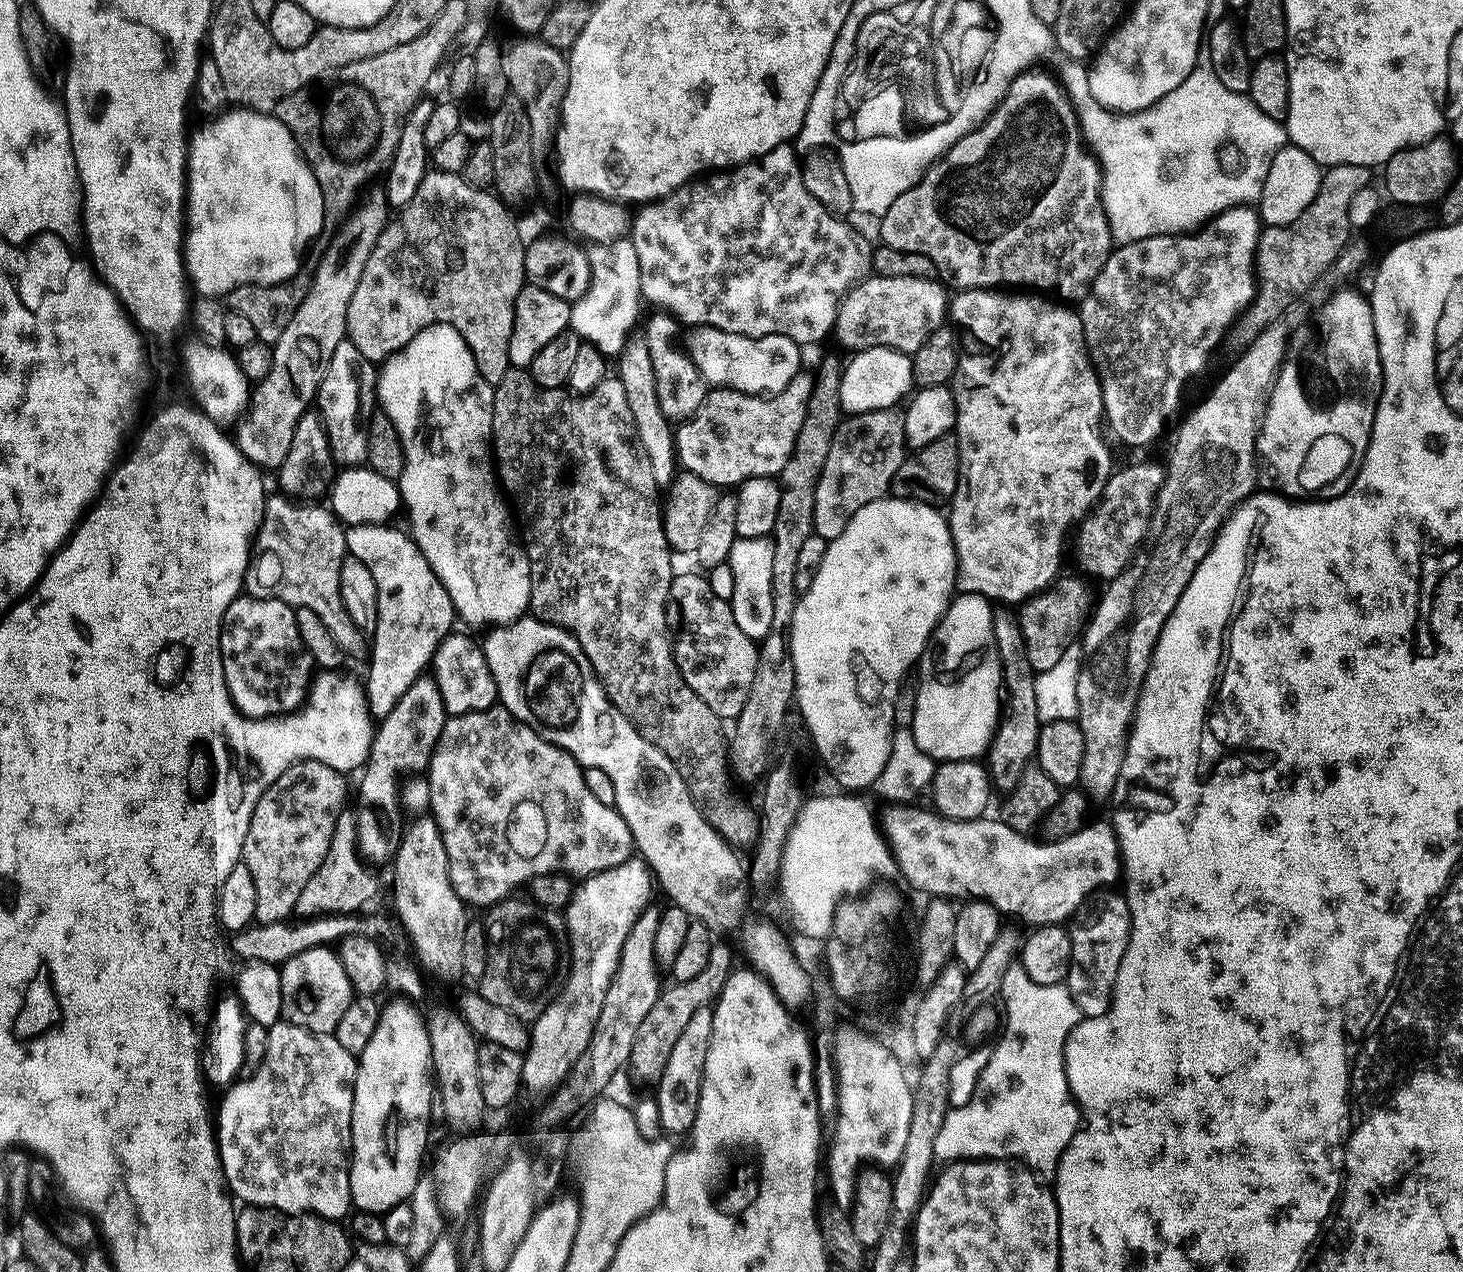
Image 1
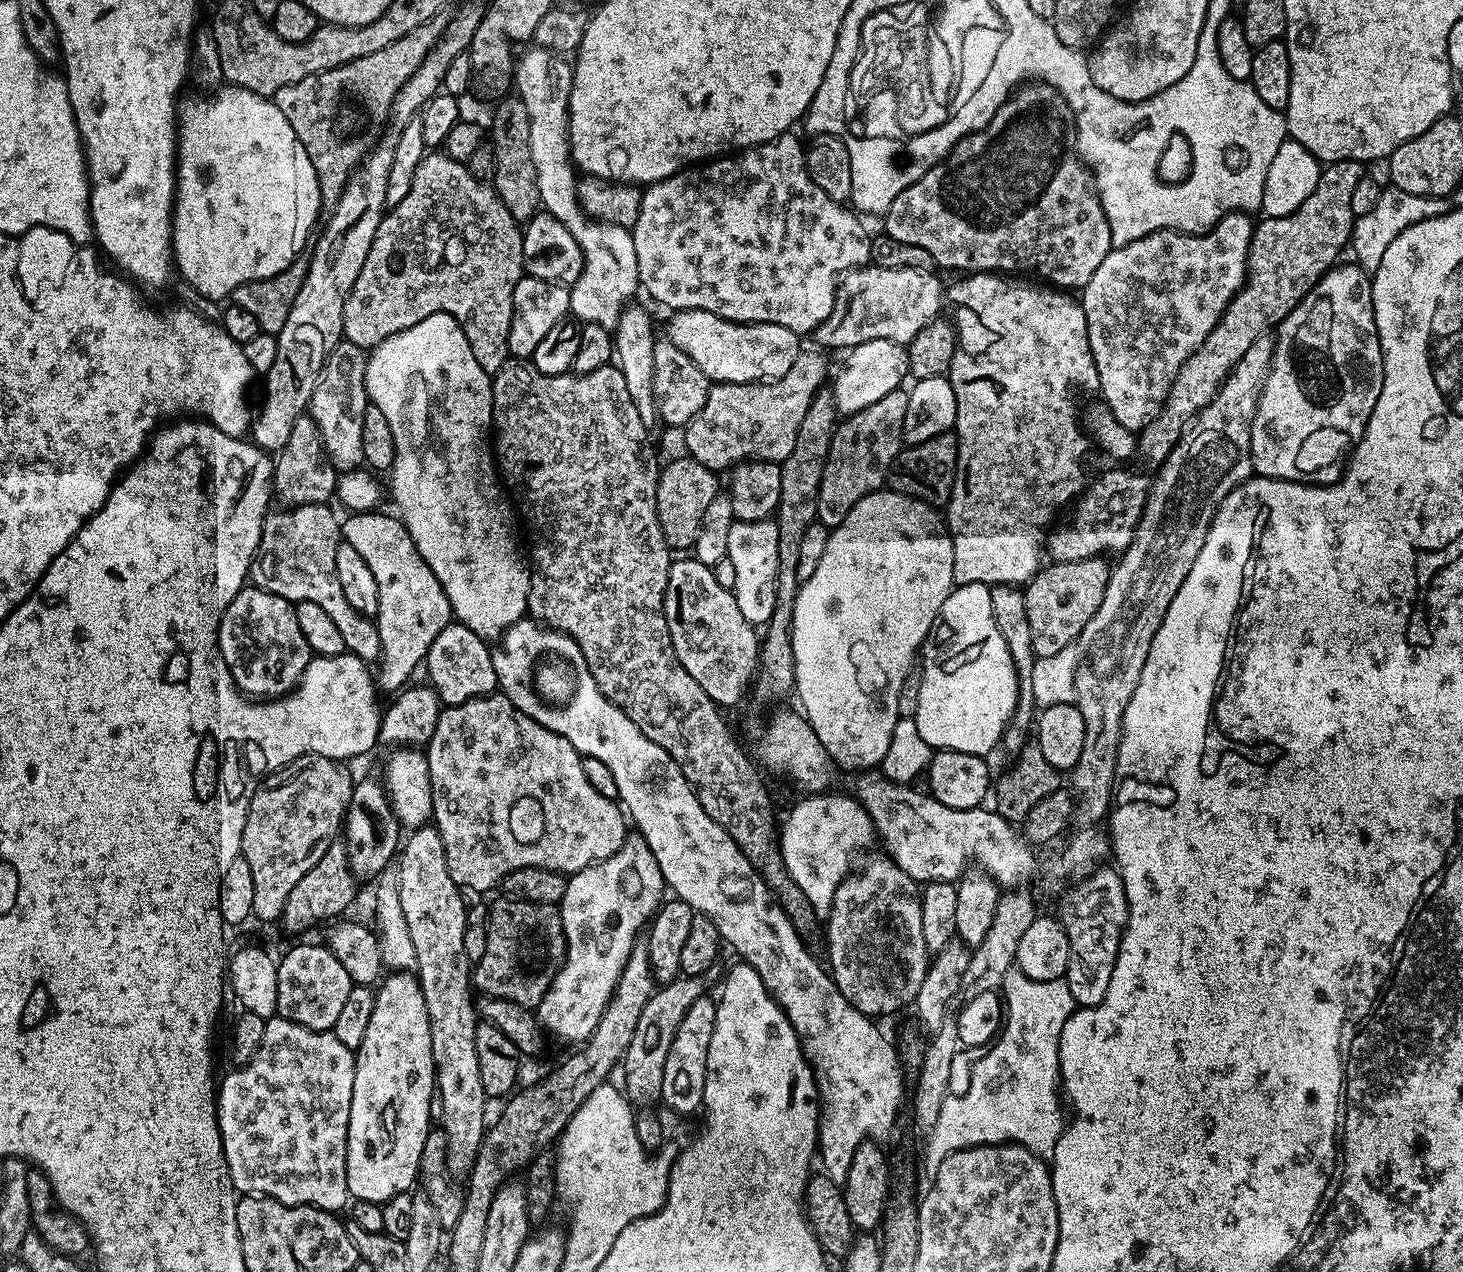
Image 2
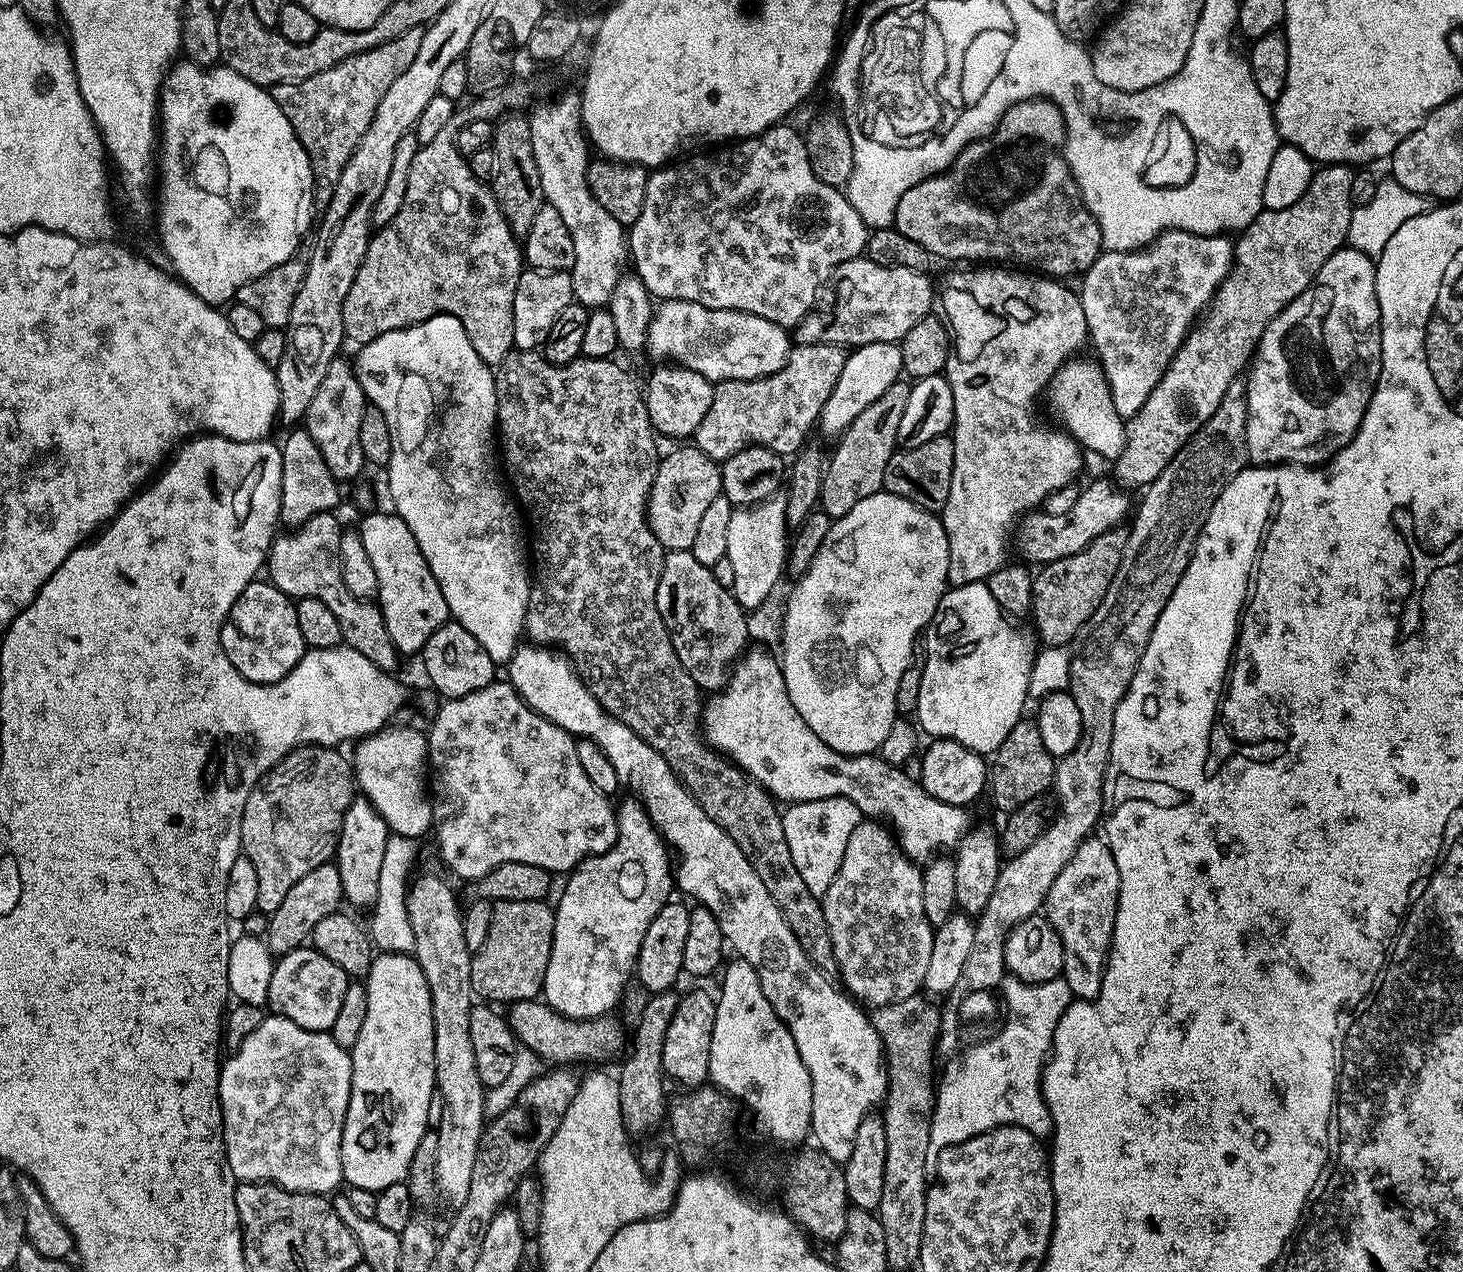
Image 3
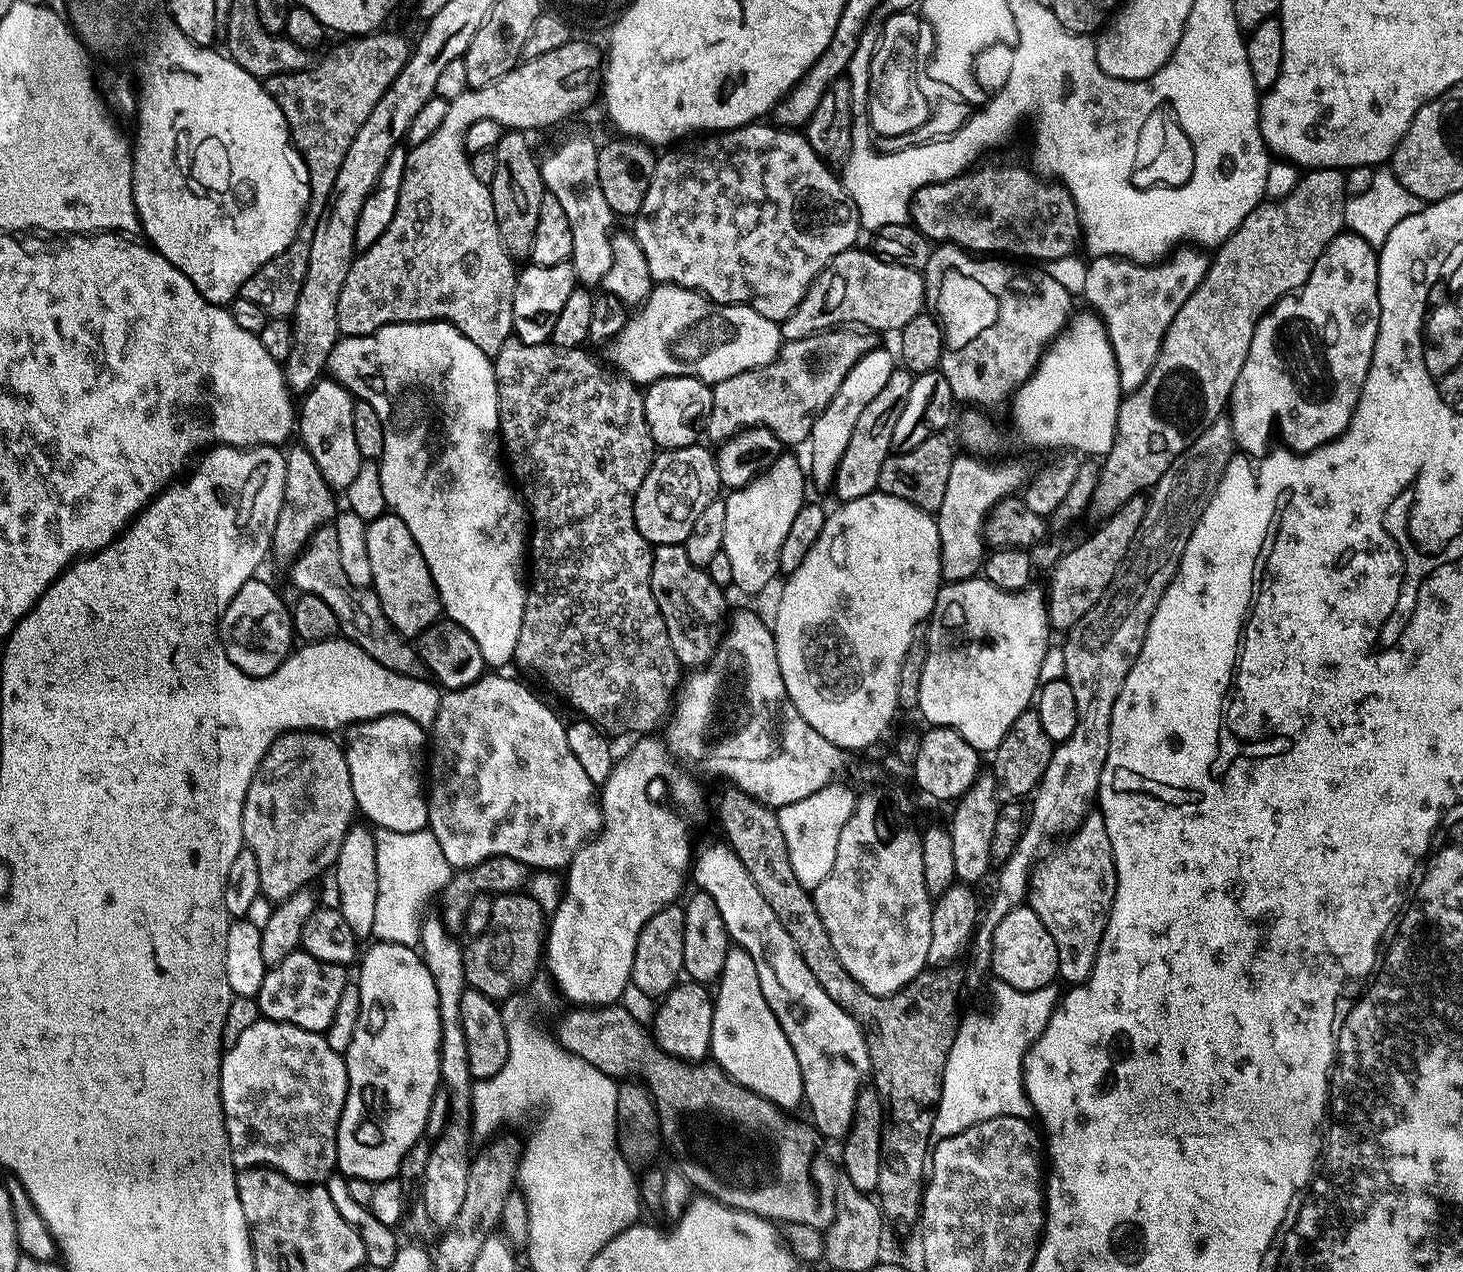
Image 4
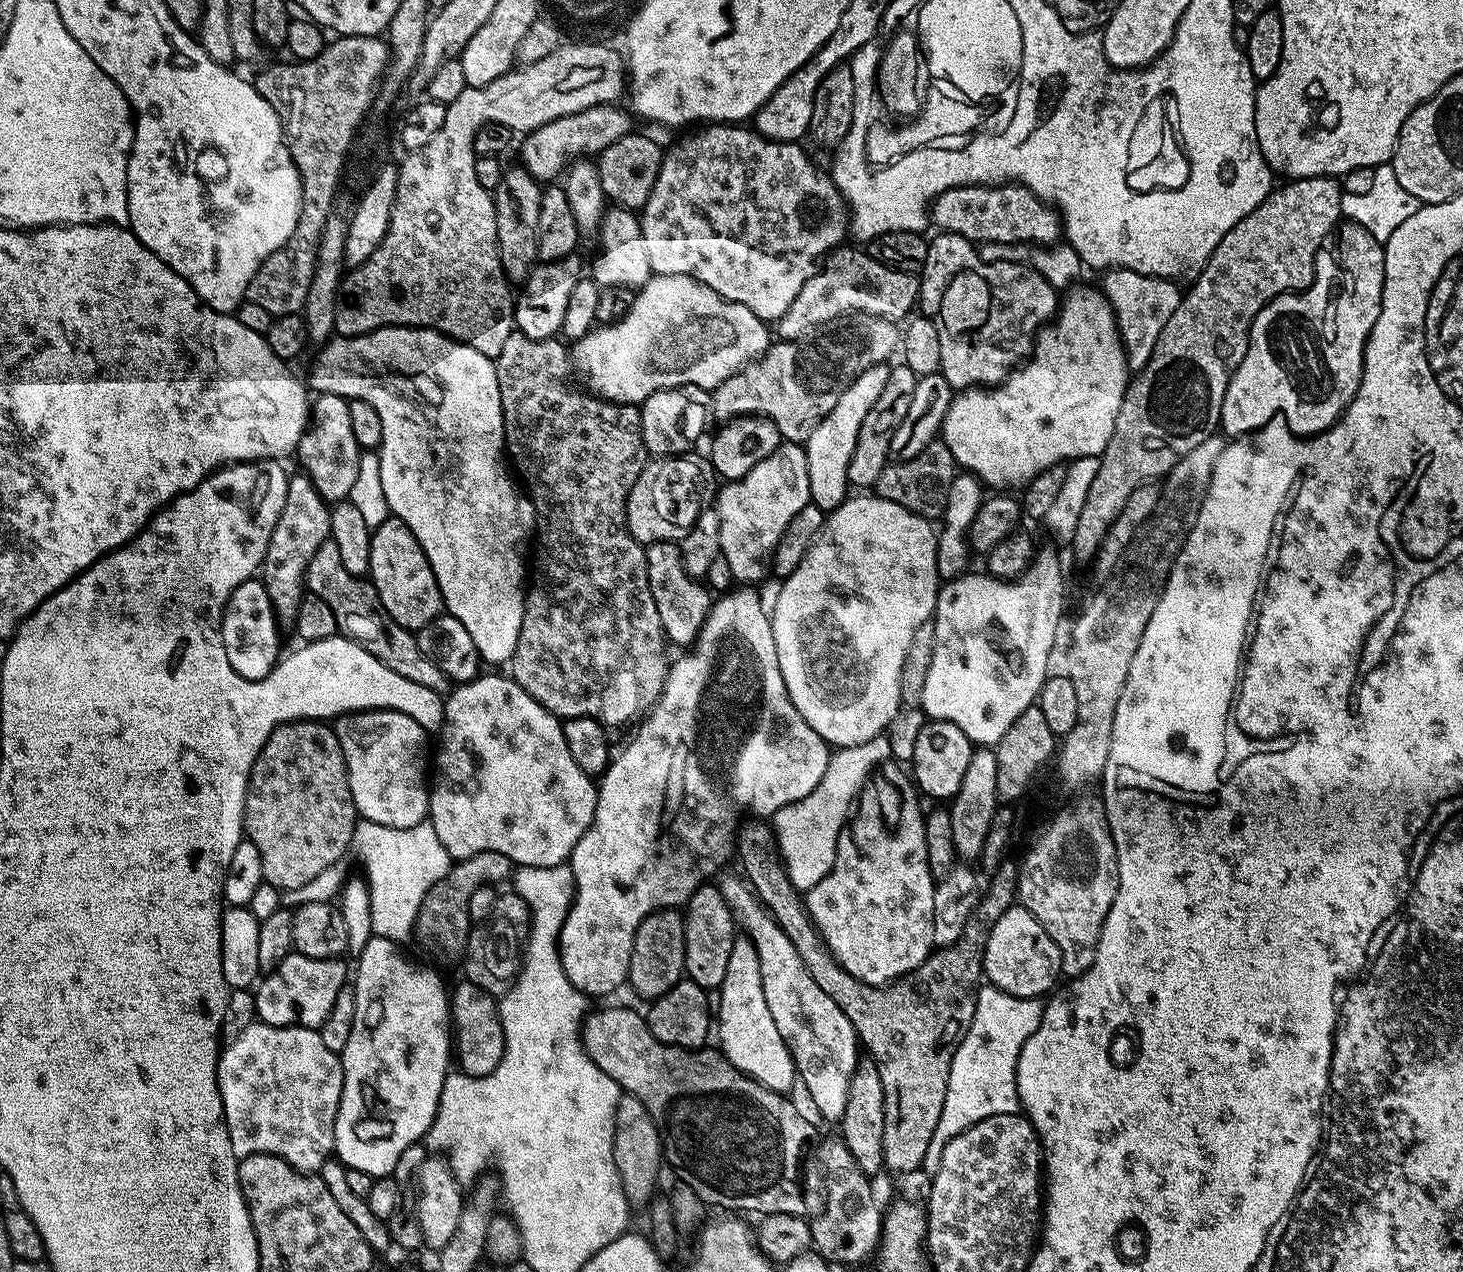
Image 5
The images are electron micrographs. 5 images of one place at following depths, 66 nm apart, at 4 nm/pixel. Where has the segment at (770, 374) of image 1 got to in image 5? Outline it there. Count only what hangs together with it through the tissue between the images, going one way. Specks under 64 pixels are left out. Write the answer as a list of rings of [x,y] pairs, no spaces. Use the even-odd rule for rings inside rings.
[[[670,274],[669,276],[651,276],[648,281],[644,283],[643,288],[635,293],[632,305],[628,313],[622,317],[618,322],[613,324],[600,324],[592,329],[580,340],[575,341],[571,345],[570,355],[572,362],[577,373],[581,372],[582,375],[588,376],[588,385],[586,385],[589,393],[595,394],[602,400],[613,400],[615,404],[634,404],[641,405],[646,398],[650,398],[650,394],[654,394],[663,388],[677,388],[683,384],[693,384],[699,388],[714,389],[717,388],[722,382],[726,382],[726,378],[730,378],[740,369],[747,366],[750,361],[755,360],[757,356],[761,356],[770,343],[770,328],[765,321],[758,319],[750,309],[742,306],[733,300],[722,298],[714,290],[710,290],[710,286],[706,286],[702,282],[698,282],[689,276],[682,274]]]

